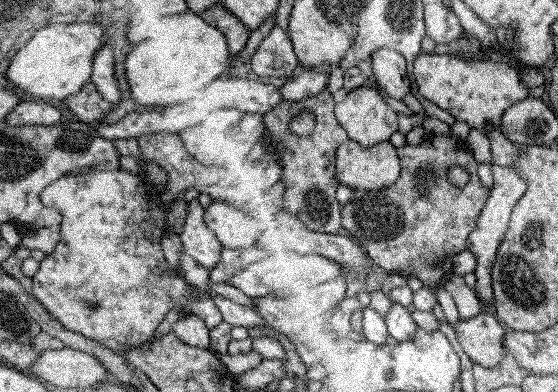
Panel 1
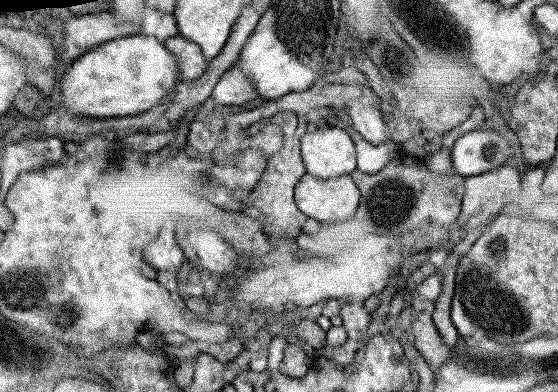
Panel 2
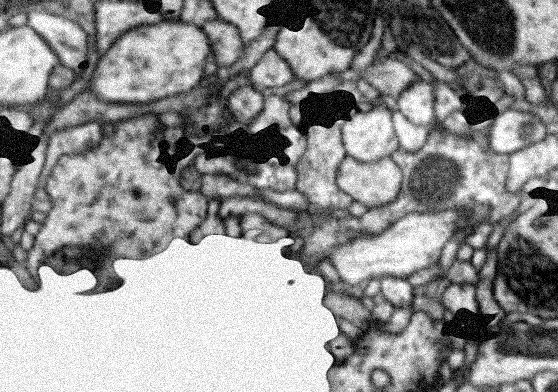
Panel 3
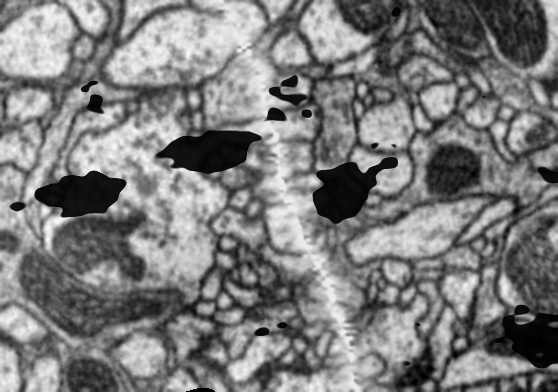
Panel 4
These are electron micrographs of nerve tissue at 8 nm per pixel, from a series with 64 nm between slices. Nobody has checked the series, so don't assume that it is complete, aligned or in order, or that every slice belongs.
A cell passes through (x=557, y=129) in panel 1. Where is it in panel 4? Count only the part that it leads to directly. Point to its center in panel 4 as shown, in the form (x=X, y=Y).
(x=530, y=132)

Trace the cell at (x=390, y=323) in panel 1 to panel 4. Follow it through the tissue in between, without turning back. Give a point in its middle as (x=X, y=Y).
(x=397, y=272)

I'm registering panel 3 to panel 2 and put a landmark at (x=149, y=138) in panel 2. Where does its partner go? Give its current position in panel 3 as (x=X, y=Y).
(x=190, y=121)

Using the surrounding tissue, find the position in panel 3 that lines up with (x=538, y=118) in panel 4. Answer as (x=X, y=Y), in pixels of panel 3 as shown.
(x=520, y=118)

